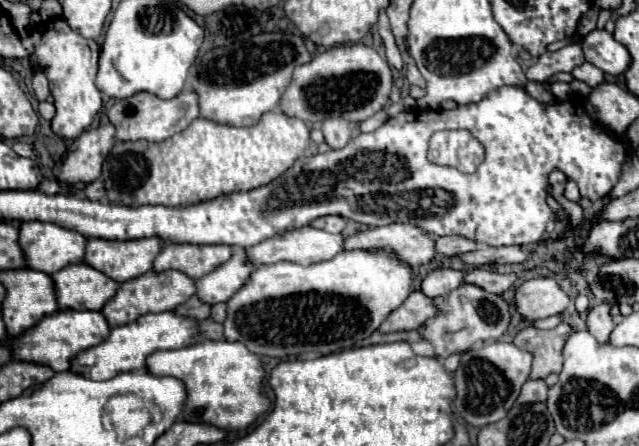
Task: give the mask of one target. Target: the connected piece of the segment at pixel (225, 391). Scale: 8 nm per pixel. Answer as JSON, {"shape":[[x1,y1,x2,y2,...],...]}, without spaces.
{"shape":[[203,340,191,348,155,352,147,366,155,376,179,376,179,380,187,380,187,408,183,410,181,420,207,420,209,424,219,424,219,428,247,430,263,412,269,410,271,402,261,390,265,378,263,362,241,342]]}

